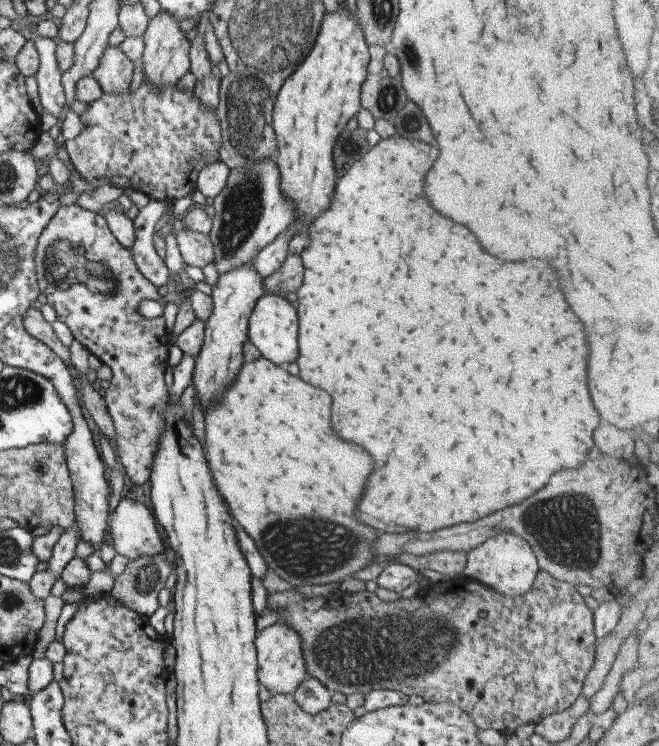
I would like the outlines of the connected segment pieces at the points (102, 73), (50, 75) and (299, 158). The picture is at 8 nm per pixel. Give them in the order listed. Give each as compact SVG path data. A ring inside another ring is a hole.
M107 46L91 76L103 93L125 93L131 84L134 65L118 47Z
M31 32L31 40L38 52L38 69L34 74L38 88L39 104L43 112L61 116L65 100L65 92L60 81L60 70L56 63L56 45L51 39L40 38Z
M344 2L334 13L325 13L318 28L314 46L302 63L285 79L272 104L272 129L276 136L275 166L279 173L279 188L285 197L293 203L294 218L298 219L300 229L288 240L288 254L300 255L307 245L309 224L329 206L333 198L335 171L333 164L333 145L343 132L349 118L361 110L360 86L368 75L368 46L363 40L356 16L349 16Z

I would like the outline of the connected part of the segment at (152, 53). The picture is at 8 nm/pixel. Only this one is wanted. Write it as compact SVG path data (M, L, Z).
M159 10L158 14L148 19L148 25L142 34L144 49L142 52L141 70L142 80L155 89L175 87L177 81L185 72L190 70L189 47L190 42L179 29L178 22L168 13Z

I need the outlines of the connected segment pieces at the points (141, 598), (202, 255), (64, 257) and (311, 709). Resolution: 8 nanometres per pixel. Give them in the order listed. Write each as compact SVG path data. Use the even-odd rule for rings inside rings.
M165 553L129 561L121 574L114 577L110 595L121 605L144 617L157 607L157 594L165 586L170 572Z
M177 226L175 236L184 265L201 269L212 262L214 252L208 235Z
M75 204L59 206L37 237L32 259L39 292L55 310L56 320L63 322L72 337L111 370L112 378L108 388L104 390L103 400L115 429L115 452L130 482L137 486L147 482L158 437L164 428L162 410L168 402L168 389L163 383L163 372L170 345L163 317L142 317L138 311L138 303L149 300L163 306L166 300L157 294L157 288L137 270L129 250L115 240L103 212L94 213Z
M306 675L291 694L295 704L310 715L327 708L330 703L330 695L331 692L311 675Z

